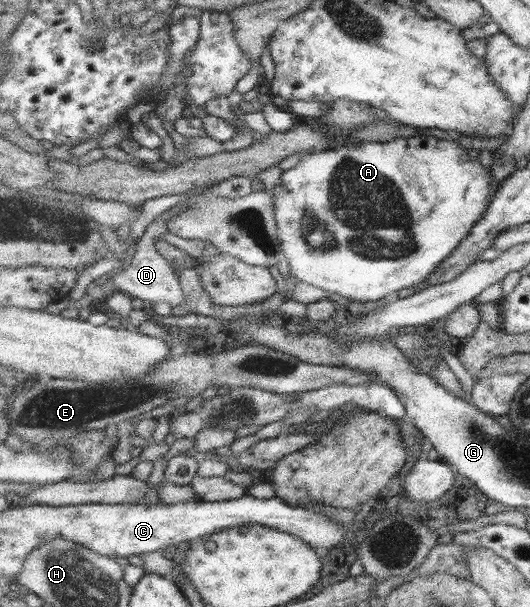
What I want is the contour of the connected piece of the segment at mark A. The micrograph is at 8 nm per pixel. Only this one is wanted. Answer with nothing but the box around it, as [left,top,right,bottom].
[274,133,502,303]

